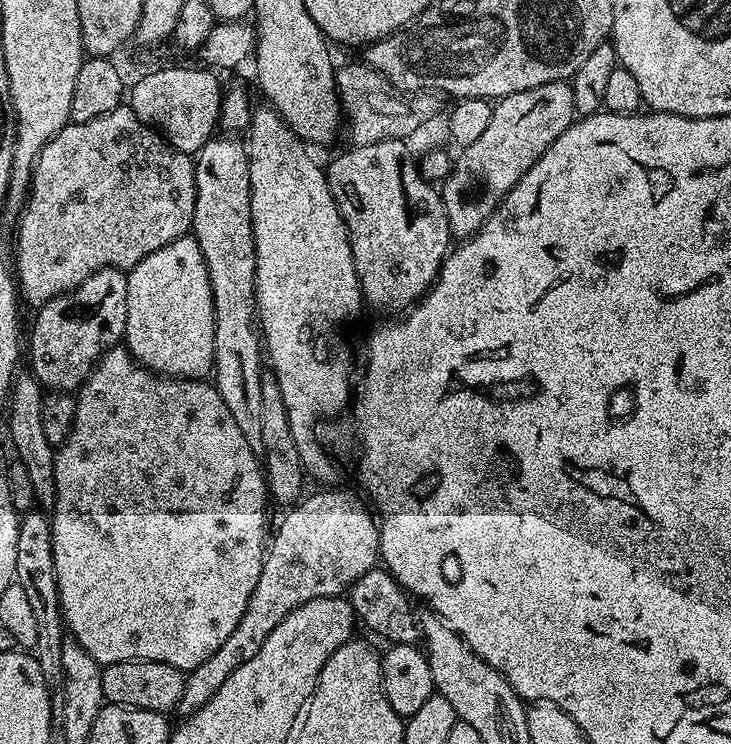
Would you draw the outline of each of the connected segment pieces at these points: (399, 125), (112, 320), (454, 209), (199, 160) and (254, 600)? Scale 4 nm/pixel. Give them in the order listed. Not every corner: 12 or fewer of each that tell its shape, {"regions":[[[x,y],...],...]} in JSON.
{"regions":[[[367,62],[340,64],[351,143],[407,141],[440,104]],[[103,268],[39,305],[30,372],[75,393],[121,343],[128,277]],[[571,83],[495,101],[442,181],[472,236],[577,119]],[[245,143],[195,159],[191,231],[215,308],[212,382],[264,458]],[[312,492],[280,520],[242,622],[184,677],[196,712],[298,606],[380,560],[373,509]]]}

